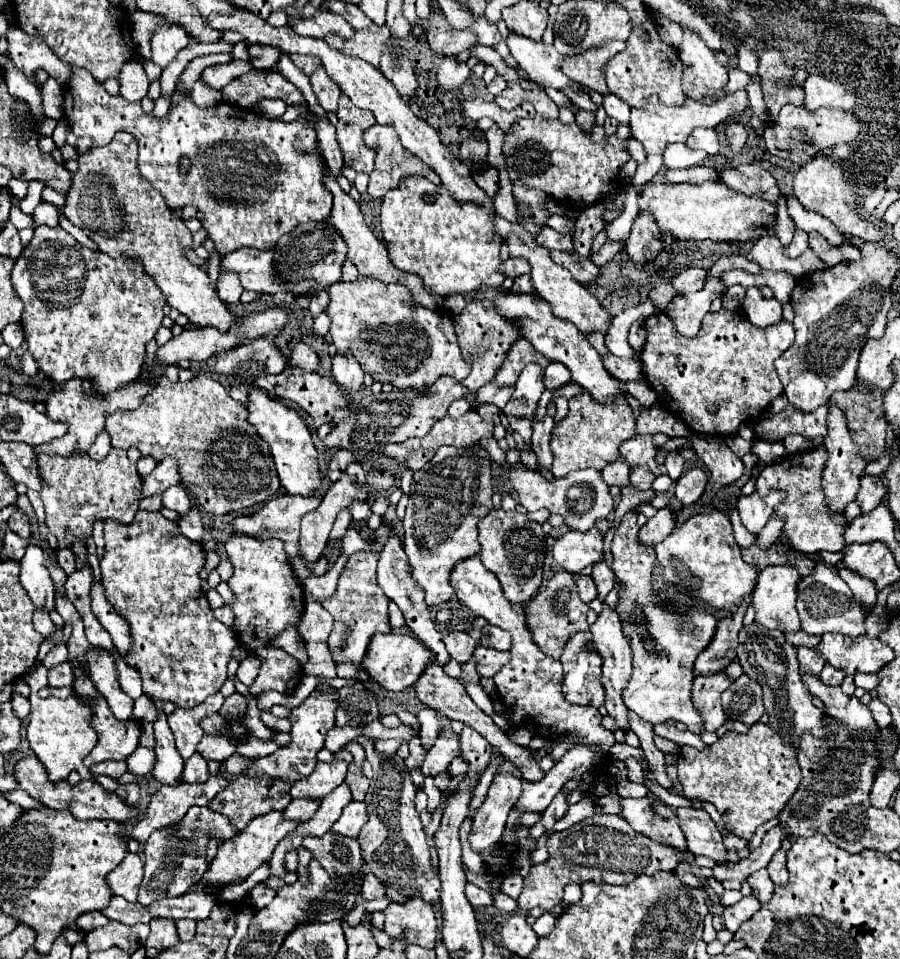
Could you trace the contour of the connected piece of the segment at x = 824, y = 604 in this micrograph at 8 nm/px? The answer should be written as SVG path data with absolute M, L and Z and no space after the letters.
M817 563L813 573L801 577L801 581L797 583L797 611L801 619L801 629L809 635L823 635L833 631L847 637L859 637L865 633L865 611L853 601L851 589L839 577L837 569L825 563Z

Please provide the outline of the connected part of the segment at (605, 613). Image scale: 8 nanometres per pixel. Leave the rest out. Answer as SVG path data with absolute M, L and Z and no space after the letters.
M603 605L603 611L599 613L597 621L589 627L589 633L591 633L591 641L597 649L597 653L603 659L603 677L601 677L601 681L603 681L603 687L605 687L605 693L607 693L605 709L617 721L619 729L627 731L629 729L627 709L625 709L625 703L621 699L621 691L625 689L625 685L629 681L629 675L631 675L631 649L629 649L629 639L625 639L623 625L621 625L621 619L617 617L615 609L609 607L609 605Z

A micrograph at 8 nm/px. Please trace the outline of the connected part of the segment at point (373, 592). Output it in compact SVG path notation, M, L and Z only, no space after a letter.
M377 551L353 553L339 577L335 595L321 603L327 611L331 611L335 619L333 633L329 635L331 655L339 663L345 663L345 661L353 663L357 669L361 667L361 661L365 659L371 637L375 633L391 633L389 613L387 613L389 599L385 597L383 589L377 585L377 559L379 559Z

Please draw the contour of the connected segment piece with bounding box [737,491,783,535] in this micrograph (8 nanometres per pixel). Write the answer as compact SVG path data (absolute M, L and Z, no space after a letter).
M777 491L769 493L767 497L759 497L757 493L753 493L749 497L741 495L739 503L737 503L737 511L741 515L745 529L751 531L753 535L757 535L765 527L767 519L771 517L771 513L777 507L777 501L781 501L781 497L783 497L783 493L777 493Z

